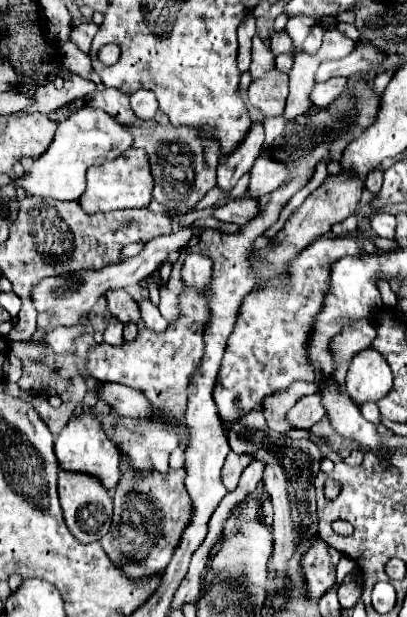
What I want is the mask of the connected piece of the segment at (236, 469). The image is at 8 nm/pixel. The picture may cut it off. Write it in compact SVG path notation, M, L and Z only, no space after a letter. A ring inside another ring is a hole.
M230 453L230 455L226 457L224 469L222 469L222 483L226 485L228 491L234 491L234 489L236 489L242 471L244 471L250 463L252 463L252 459L246 459L246 455Z

